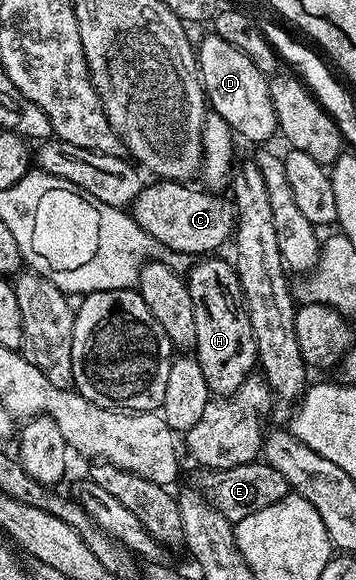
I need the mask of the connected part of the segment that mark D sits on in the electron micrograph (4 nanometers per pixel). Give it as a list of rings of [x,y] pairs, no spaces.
[[[210,33],[202,40],[197,40],[198,76],[202,78],[202,88],[206,90],[209,110],[224,117],[231,131],[239,140],[247,139],[250,143],[265,144],[278,131],[276,109],[272,109],[270,79],[236,45],[224,41],[217,33]]]

